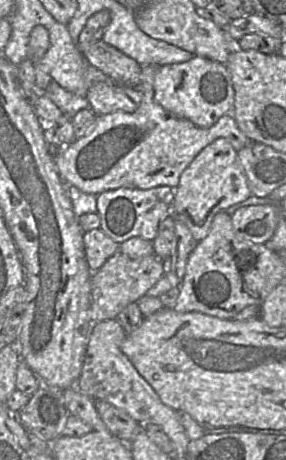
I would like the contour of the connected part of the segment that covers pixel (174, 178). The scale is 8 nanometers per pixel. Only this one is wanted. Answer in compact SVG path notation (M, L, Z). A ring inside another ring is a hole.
M142 66L139 88L142 100L134 112L117 111L111 114L99 115L88 134L65 146L63 152L55 160L58 171L66 184L77 187L85 193L98 195L117 188L132 188L147 190L158 186L169 186L175 189L180 175L194 160L198 153L219 138L227 139L239 150L252 143L238 127L231 114L224 115L209 128L201 128L191 121L178 117L165 110L154 101L153 81L156 67Z

